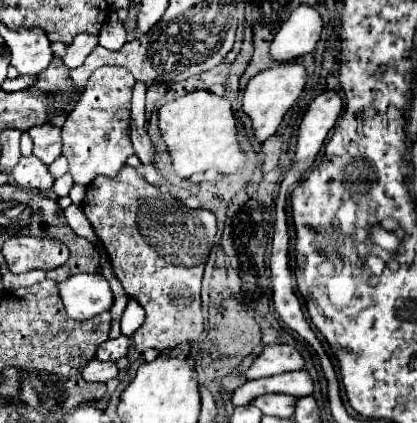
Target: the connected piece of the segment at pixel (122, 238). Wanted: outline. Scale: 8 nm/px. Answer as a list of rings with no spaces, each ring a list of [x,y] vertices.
[[[125,165],[113,179],[97,177],[87,187],[81,209],[101,239],[115,277],[123,283],[125,291],[135,297],[145,309],[145,321],[133,335],[135,349],[143,351],[147,347],[153,347],[165,351],[185,341],[195,341],[203,333],[201,279],[215,239],[215,213],[207,209],[189,209],[171,197],[161,197],[159,189],[147,183],[145,177],[129,165]]]

